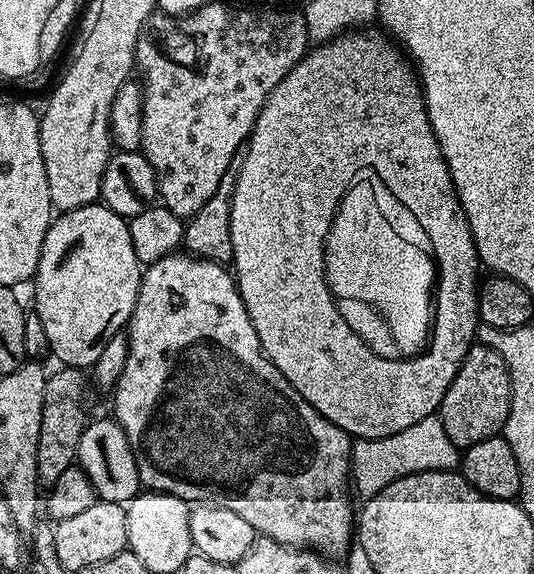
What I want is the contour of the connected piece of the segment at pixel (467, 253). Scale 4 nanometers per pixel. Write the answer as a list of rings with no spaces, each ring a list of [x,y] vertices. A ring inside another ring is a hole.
[[[344,32],[332,38],[326,44],[316,45],[308,49],[303,59],[293,67],[273,88],[273,92],[265,100],[259,110],[255,126],[251,130],[251,137],[245,143],[245,153],[238,163],[238,172],[235,176],[235,187],[231,197],[231,211],[229,212],[229,232],[233,240],[233,252],[230,261],[233,265],[233,277],[239,288],[239,295],[249,312],[249,320],[253,320],[253,328],[257,328],[257,336],[261,340],[261,348],[266,352],[267,358],[289,380],[289,384],[308,402],[314,410],[325,420],[337,424],[352,439],[384,438],[393,436],[393,432],[401,432],[401,428],[410,428],[417,424],[417,420],[425,420],[425,416],[436,413],[445,396],[449,392],[449,384],[453,384],[453,376],[461,368],[464,356],[476,341],[477,331],[481,325],[479,320],[479,288],[481,277],[481,263],[475,241],[469,228],[469,220],[461,208],[461,200],[453,188],[453,180],[449,168],[445,164],[445,156],[441,156],[441,148],[437,144],[437,136],[433,136],[433,128],[429,124],[429,116],[423,99],[423,87],[409,61],[408,55],[386,33],[359,34],[363,32]],[[363,162],[375,162],[383,174],[387,174],[387,182],[391,182],[391,190],[407,202],[407,206],[419,206],[423,214],[431,214],[431,238],[435,238],[435,250],[439,250],[439,266],[443,266],[443,286],[439,286],[439,326],[435,326],[435,346],[431,346],[431,354],[427,358],[419,358],[419,362],[395,362],[390,360],[377,360],[376,354],[367,354],[363,346],[359,346],[359,338],[343,326],[343,318],[335,314],[335,306],[331,306],[331,298],[327,298],[327,290],[323,290],[323,278],[319,278],[319,242],[323,242],[323,230],[327,230],[327,218],[331,218],[331,210],[335,210],[335,198],[339,198],[339,190],[343,190],[343,182],[351,178],[351,170],[355,166],[363,166]]]

